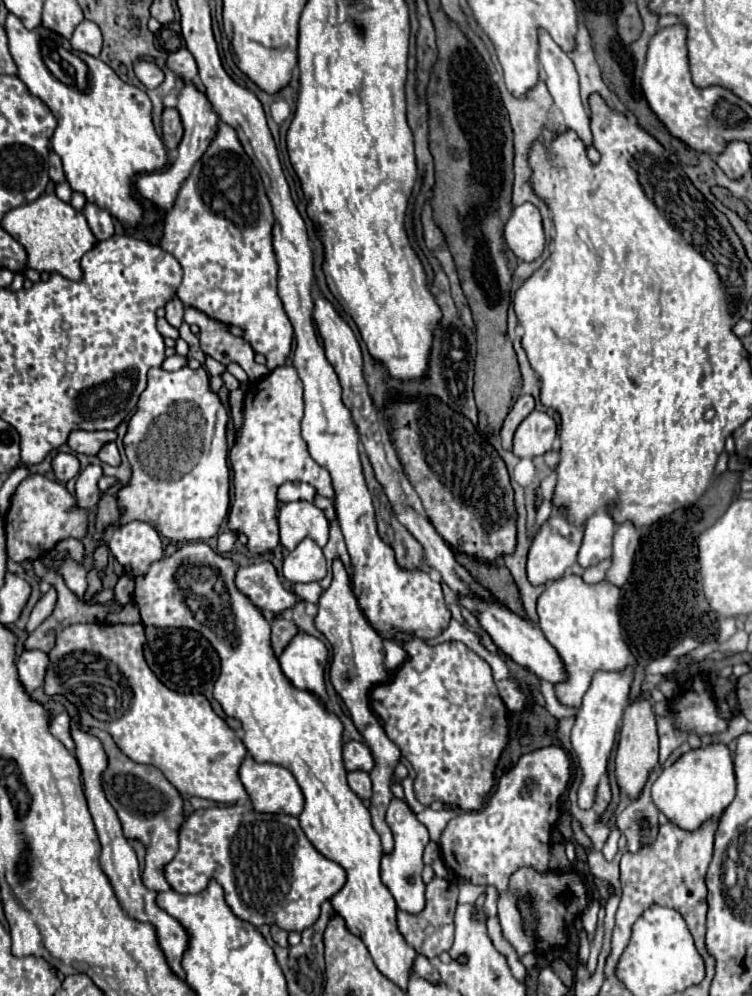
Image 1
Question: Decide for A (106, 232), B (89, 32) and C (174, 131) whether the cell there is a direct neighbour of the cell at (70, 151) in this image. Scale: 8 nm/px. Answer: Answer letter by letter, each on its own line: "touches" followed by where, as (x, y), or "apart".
A: touches (101, 208)
B: touches (81, 51)
C: touches (163, 144)

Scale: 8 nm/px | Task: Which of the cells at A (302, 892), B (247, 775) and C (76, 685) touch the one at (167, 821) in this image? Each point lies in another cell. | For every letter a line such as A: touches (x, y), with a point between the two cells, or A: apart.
A: touches (169, 861)
B: apart
C: touches (137, 761)

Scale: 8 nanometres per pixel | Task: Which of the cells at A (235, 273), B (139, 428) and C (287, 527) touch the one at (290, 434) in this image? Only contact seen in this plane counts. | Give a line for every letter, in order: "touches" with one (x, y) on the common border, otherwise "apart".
A: touches (278, 366)
B: touches (229, 506)
C: touches (277, 524)

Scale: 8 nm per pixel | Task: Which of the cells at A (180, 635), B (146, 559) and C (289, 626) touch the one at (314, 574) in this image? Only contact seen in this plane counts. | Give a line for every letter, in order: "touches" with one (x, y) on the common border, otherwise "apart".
A: apart
B: apart
C: apart

